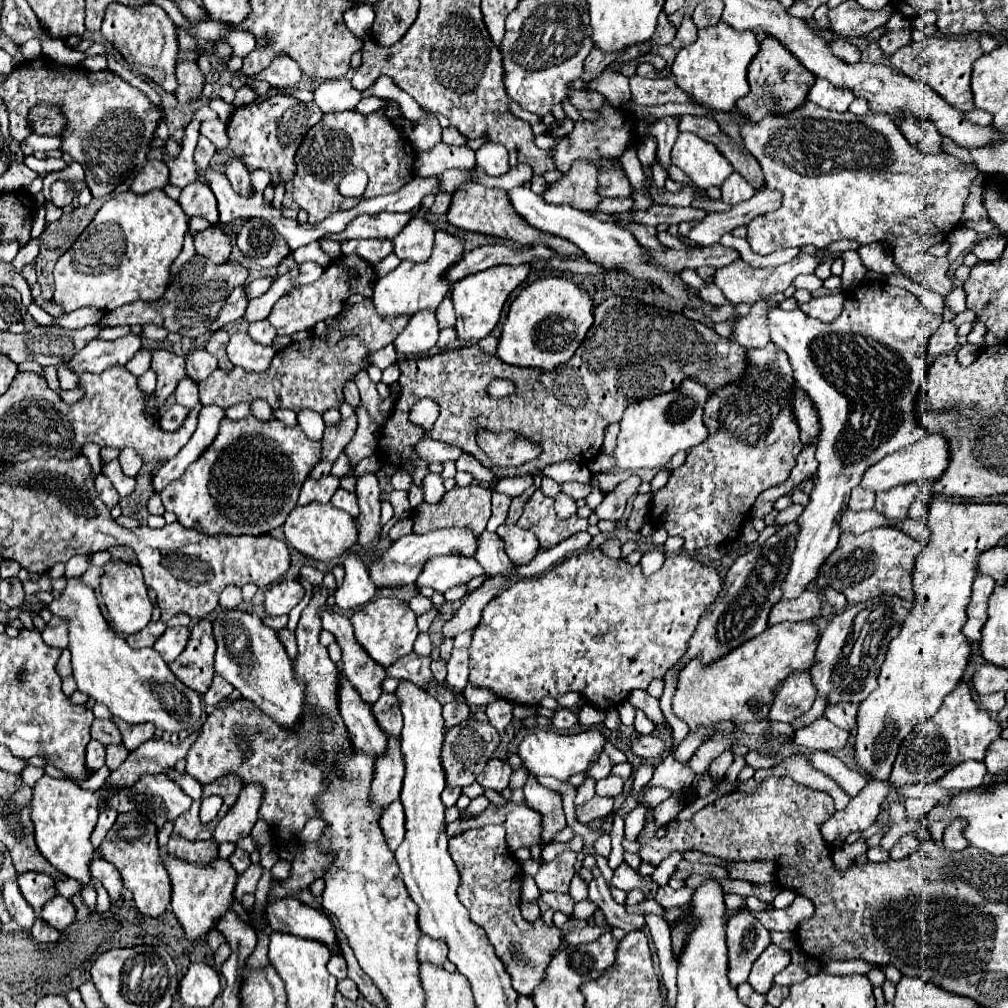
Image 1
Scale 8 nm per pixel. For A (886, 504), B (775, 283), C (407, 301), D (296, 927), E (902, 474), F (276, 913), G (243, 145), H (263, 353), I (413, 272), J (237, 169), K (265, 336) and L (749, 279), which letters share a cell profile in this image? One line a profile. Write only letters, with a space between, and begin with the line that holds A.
A
B L
C I
D F
E
G
H
J
K

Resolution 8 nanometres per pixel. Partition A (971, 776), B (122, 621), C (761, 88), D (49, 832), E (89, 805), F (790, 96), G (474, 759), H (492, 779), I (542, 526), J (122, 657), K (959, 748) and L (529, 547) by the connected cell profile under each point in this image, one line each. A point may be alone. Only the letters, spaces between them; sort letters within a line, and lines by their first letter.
A
B
C F
D E
G
H
I
J
K
L

